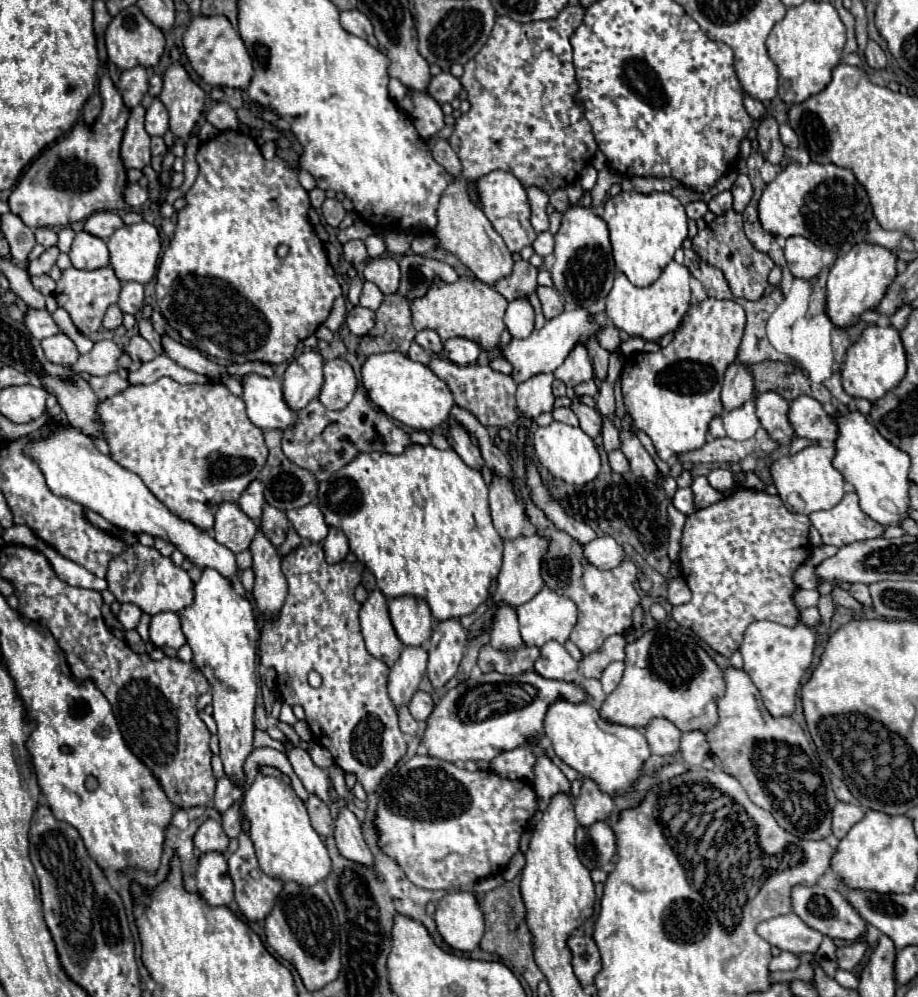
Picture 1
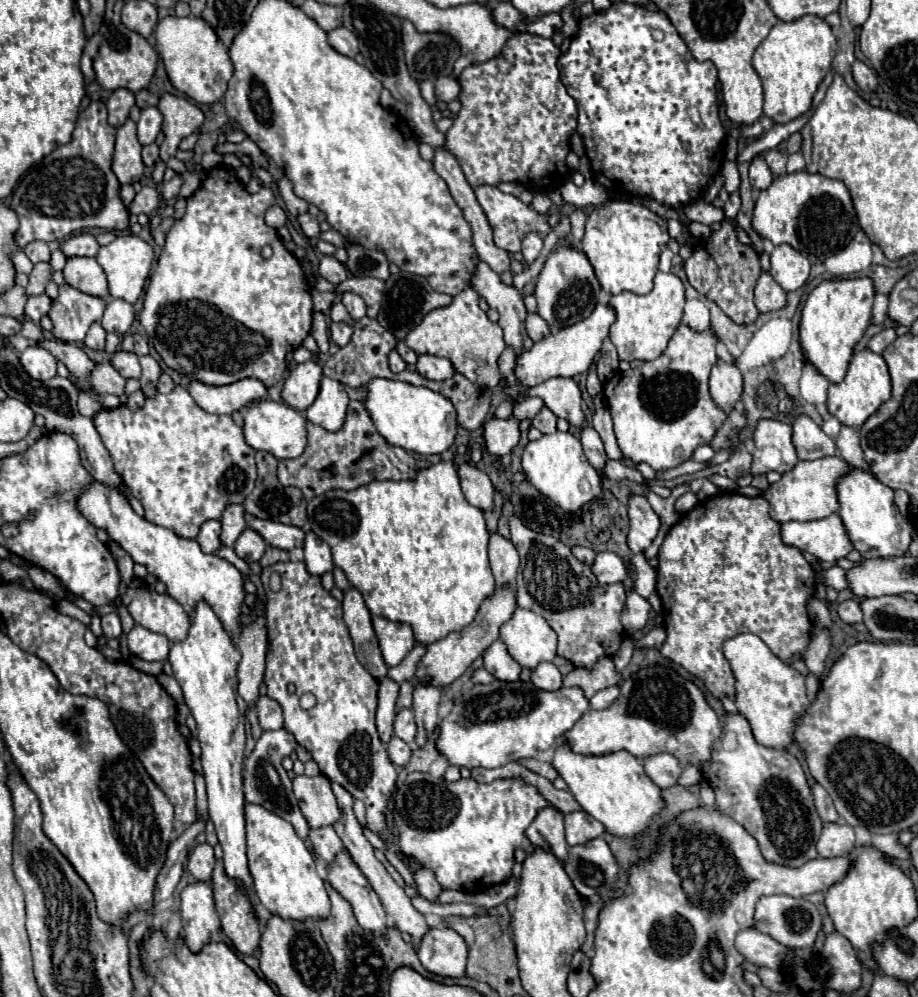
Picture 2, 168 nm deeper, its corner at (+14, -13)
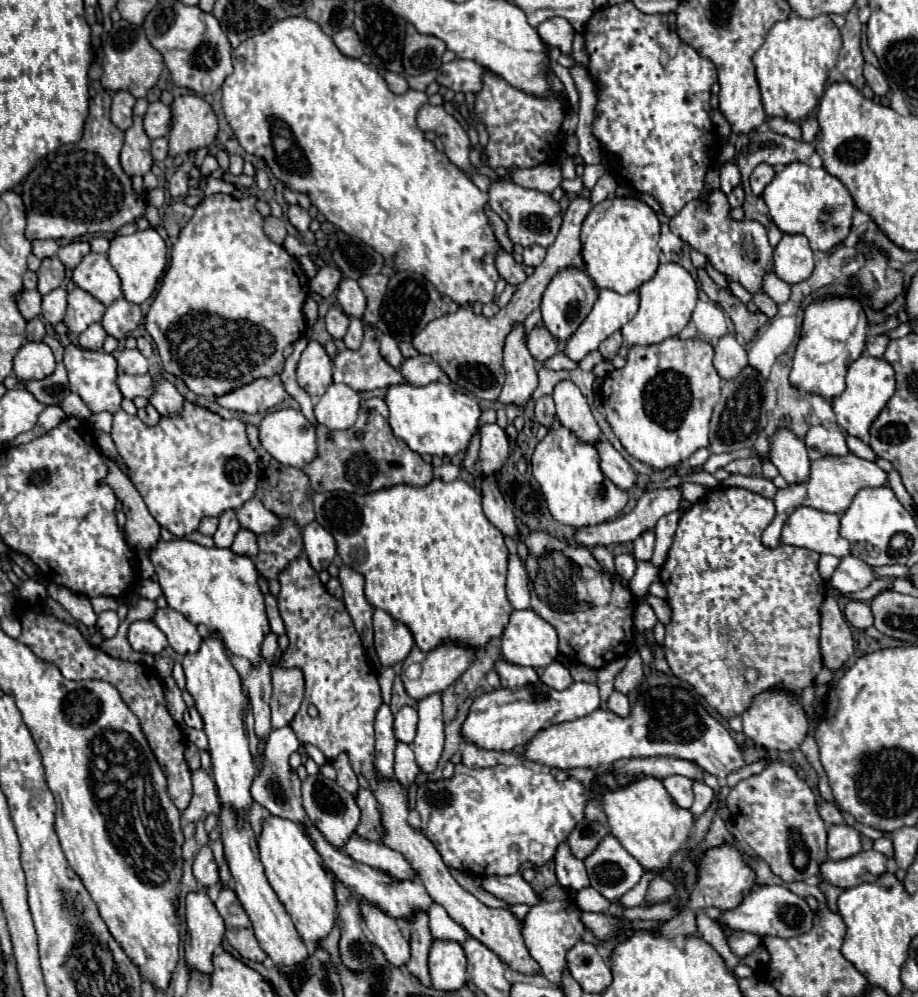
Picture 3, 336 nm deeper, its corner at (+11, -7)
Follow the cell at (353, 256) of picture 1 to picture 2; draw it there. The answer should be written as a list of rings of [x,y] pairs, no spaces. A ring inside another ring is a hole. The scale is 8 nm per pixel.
[[[324,256],[322,260],[320,260],[320,266],[318,266],[318,274],[322,276],[322,278],[326,278],[328,282],[332,282],[332,284],[340,284],[340,282],[344,282],[346,280],[346,270],[344,270],[344,266],[334,258],[334,256]]]

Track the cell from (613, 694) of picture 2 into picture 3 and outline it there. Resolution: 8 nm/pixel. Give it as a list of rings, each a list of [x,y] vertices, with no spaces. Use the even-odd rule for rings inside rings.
[[[617,690],[609,696],[607,700],[607,708],[619,716],[627,716],[629,714],[629,700],[625,694],[619,694]]]

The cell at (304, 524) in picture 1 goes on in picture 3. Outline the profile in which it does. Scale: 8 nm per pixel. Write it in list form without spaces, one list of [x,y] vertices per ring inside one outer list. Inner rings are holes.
[[[251,498],[247,500],[237,512],[237,520],[241,522],[243,528],[255,532],[257,536],[259,534],[267,534],[267,532],[275,532],[281,524],[281,520],[263,508],[263,504],[257,500],[257,498]]]

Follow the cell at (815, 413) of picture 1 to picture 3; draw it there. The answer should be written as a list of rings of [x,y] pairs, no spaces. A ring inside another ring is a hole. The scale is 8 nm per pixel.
[[[817,424],[811,426],[805,434],[805,446],[811,460],[823,458],[823,456],[845,456],[849,454],[845,436],[839,430],[827,430],[825,426]]]

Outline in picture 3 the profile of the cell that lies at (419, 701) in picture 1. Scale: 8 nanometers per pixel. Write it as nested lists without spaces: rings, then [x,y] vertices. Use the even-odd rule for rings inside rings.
[[[403,706],[395,714],[395,736],[397,736],[397,740],[411,744],[415,738],[415,730],[417,730],[417,710],[411,706]]]

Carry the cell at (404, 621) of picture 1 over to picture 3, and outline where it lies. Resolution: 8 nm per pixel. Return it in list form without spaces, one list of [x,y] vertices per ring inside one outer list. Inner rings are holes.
[[[375,610],[373,628],[375,650],[381,660],[381,666],[393,666],[397,662],[403,662],[415,644],[411,630],[383,610]]]

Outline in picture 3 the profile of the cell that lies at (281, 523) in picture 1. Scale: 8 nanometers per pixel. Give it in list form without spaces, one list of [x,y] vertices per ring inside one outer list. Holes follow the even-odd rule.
[[[241,528],[241,530],[237,532],[233,544],[231,544],[231,550],[233,550],[235,554],[239,554],[239,556],[249,556],[249,558],[257,556],[257,552],[259,552],[257,536],[251,534],[251,530],[243,530],[243,528]]]

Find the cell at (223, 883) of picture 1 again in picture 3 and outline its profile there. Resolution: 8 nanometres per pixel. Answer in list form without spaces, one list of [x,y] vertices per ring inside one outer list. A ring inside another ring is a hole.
[[[195,890],[187,894],[185,902],[187,938],[185,938],[185,960],[189,968],[211,974],[211,956],[225,936],[225,922],[215,910],[209,894]]]

